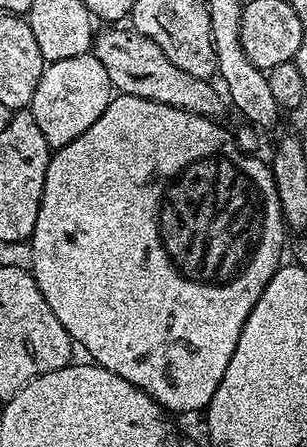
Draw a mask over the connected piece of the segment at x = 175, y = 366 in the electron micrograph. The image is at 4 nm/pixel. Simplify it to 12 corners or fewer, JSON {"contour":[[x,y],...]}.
{"contour":[[115,96],[53,150],[34,282],[171,414],[288,231],[217,120]]}

